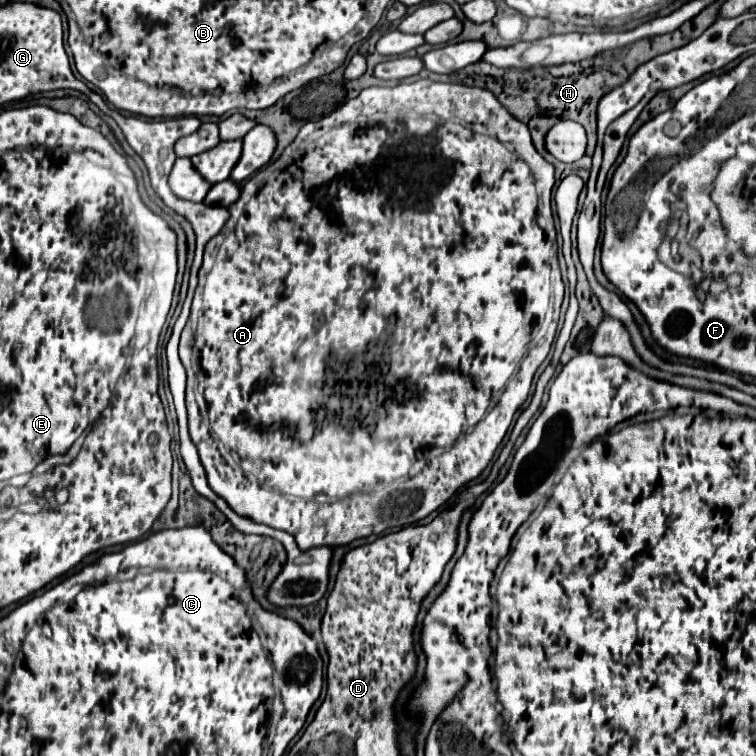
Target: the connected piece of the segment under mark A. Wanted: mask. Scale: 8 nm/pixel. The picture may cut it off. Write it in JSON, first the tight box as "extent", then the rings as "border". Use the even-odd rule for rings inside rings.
{"extent":[179,80,565,550],"border":[[[418,80],[418,82],[398,84],[398,86],[372,86],[372,88],[362,90],[356,98],[344,102],[332,114],[328,114],[320,120],[306,122],[300,128],[296,140],[282,152],[282,156],[274,164],[268,164],[266,168],[262,168],[256,176],[252,176],[242,186],[240,200],[250,200],[250,202],[244,206],[244,212],[242,212],[242,204],[232,204],[230,212],[238,210],[238,214],[242,214],[234,232],[230,232],[224,237],[218,250],[215,249],[215,237],[207,243],[202,266],[198,272],[198,285],[192,301],[189,320],[181,333],[179,357],[187,374],[185,401],[188,422],[190,422],[190,438],[194,440],[194,446],[198,448],[198,454],[200,454],[202,466],[206,470],[210,488],[220,498],[224,498],[226,504],[236,514],[240,514],[248,520],[254,520],[256,524],[266,524],[270,528],[284,530],[284,532],[294,536],[298,548],[310,550],[314,546],[348,546],[350,542],[354,542],[358,538],[368,538],[372,534],[380,536],[388,530],[416,524],[418,520],[422,520],[428,514],[432,514],[434,510],[438,510],[460,486],[478,478],[482,474],[482,470],[490,464],[490,460],[492,460],[496,448],[500,446],[500,442],[504,440],[516,410],[528,398],[532,378],[534,378],[538,366],[548,356],[550,346],[552,346],[552,342],[556,338],[556,332],[558,332],[558,320],[565,286],[562,281],[561,270],[558,268],[558,256],[556,256],[558,246],[556,246],[556,230],[554,230],[551,207],[553,188],[554,166],[550,162],[546,162],[536,152],[536,148],[532,144],[532,138],[530,138],[530,132],[528,132],[528,126],[524,122],[520,122],[518,118],[514,118],[496,100],[496,96],[490,90],[484,90],[484,88],[464,86],[464,84],[444,84],[444,82],[432,82],[432,80]],[[358,356],[362,356],[362,396],[358,396],[358,368],[354,368],[354,364],[358,364]],[[344,362],[346,362],[346,416],[342,416],[342,412],[344,412],[344,402],[342,402],[344,388],[342,386],[344,384],[340,380],[344,376]],[[326,386],[328,386],[328,406],[324,404],[324,388]]]}

